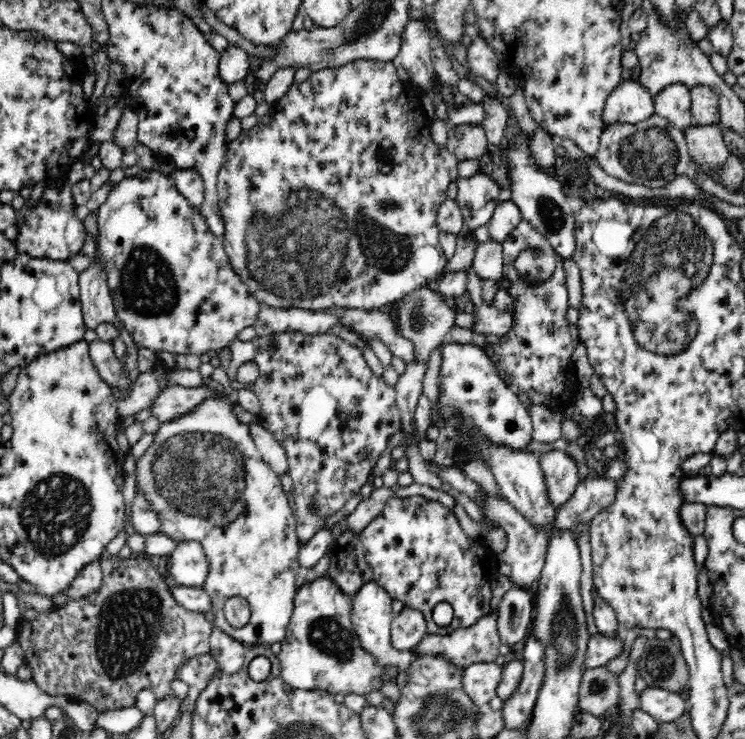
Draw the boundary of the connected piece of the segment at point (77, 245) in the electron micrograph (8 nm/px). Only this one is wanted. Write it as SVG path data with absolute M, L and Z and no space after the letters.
M51 183L43 193L40 204L33 210L28 211L24 205L17 213L19 235L14 243L17 244L19 253L24 252L33 258L48 258L52 260L66 260L82 252L82 241L85 226L76 217L75 204L73 203L72 191L69 185L53 186Z

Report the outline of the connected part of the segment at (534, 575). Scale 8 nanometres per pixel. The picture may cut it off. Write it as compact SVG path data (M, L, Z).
M489 496L489 502L485 503L486 514L489 518L496 520L504 529L507 538L507 544L502 552L496 554L496 569L498 573L504 574L512 583L512 588L522 589L526 592L534 588L544 566L544 559L547 549L547 542L552 529L534 529L520 513L518 513L506 498L496 499Z

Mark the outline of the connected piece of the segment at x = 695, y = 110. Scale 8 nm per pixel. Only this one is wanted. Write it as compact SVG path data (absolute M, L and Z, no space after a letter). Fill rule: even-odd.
M710 85L691 87L691 114L697 125L720 124L719 98Z

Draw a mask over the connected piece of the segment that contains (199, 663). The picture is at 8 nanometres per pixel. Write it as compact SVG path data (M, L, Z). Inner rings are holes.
M208 653L186 660L186 664L178 670L176 678L184 680L189 686L194 686L202 691L212 682L212 678L218 670L218 662Z

